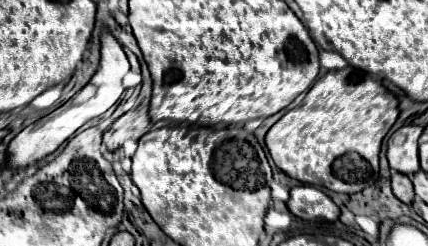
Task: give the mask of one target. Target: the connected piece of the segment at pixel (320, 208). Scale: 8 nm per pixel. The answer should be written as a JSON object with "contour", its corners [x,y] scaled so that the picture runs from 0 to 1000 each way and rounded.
{"contour":[[[694,752],[680,768],[680,809],[671,817],[675,858],[699,890],[759,890],[783,898],[792,882],[792,841],[731,752]]]}

